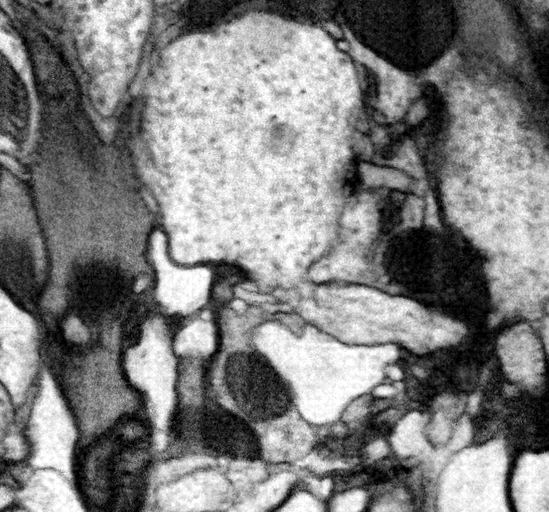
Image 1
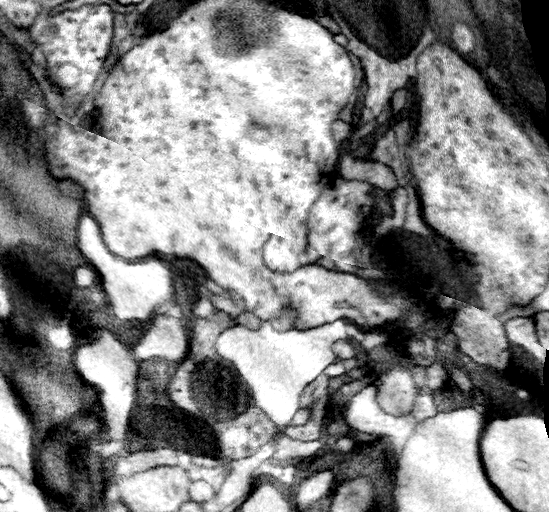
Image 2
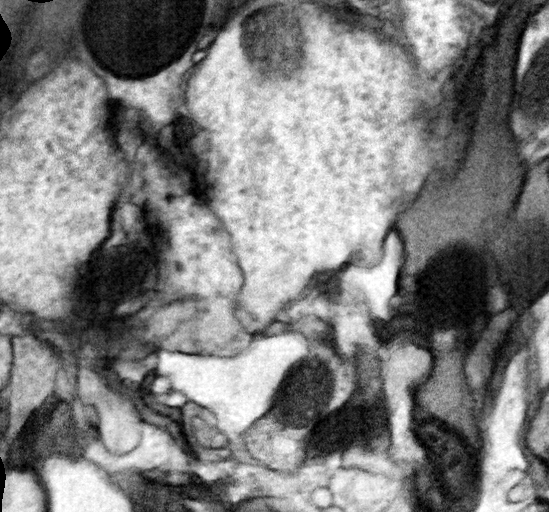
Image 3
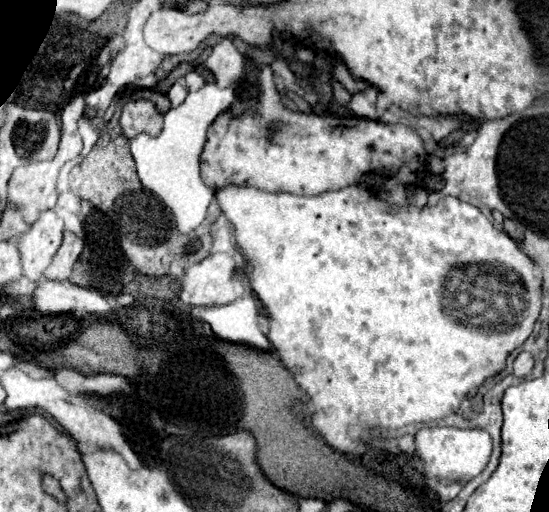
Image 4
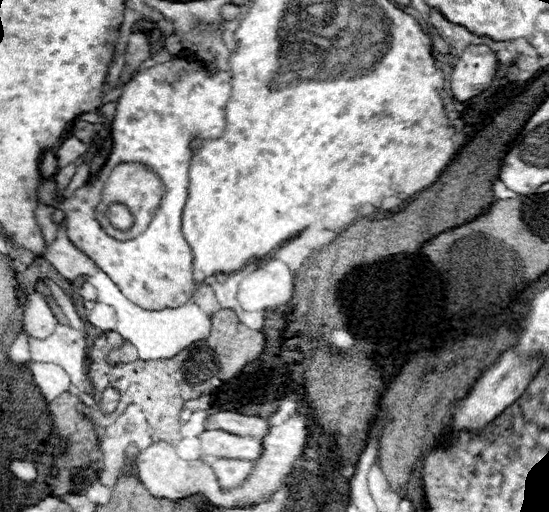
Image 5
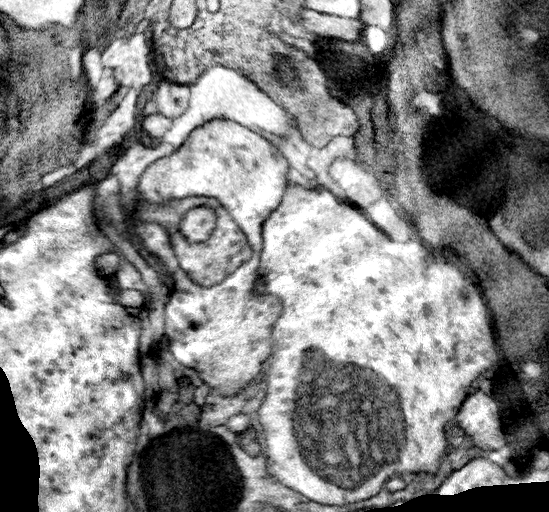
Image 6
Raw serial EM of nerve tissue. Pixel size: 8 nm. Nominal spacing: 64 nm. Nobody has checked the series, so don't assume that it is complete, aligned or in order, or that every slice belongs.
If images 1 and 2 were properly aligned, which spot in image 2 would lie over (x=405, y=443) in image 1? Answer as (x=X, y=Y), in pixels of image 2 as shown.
(x=364, y=419)

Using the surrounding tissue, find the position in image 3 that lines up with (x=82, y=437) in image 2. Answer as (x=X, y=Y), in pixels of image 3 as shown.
(x=432, y=442)

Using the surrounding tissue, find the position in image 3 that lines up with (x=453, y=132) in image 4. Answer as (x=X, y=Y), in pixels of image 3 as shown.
(x=130, y=124)

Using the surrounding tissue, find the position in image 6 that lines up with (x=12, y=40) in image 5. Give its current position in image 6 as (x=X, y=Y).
(x=49, y=362)

